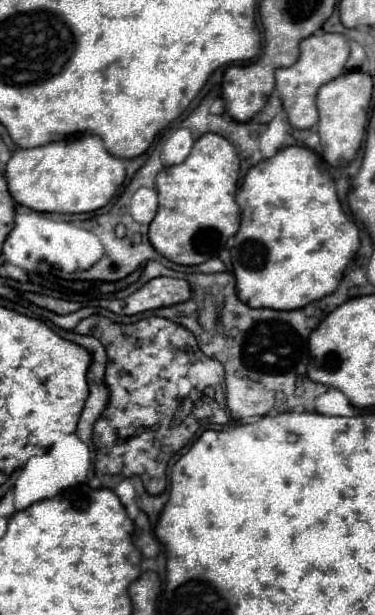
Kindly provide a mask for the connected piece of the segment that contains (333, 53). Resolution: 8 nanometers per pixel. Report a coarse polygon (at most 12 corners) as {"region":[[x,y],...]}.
{"region":[[312,34],[275,71],[292,128],[318,122],[316,92],[344,74],[344,34]]}

